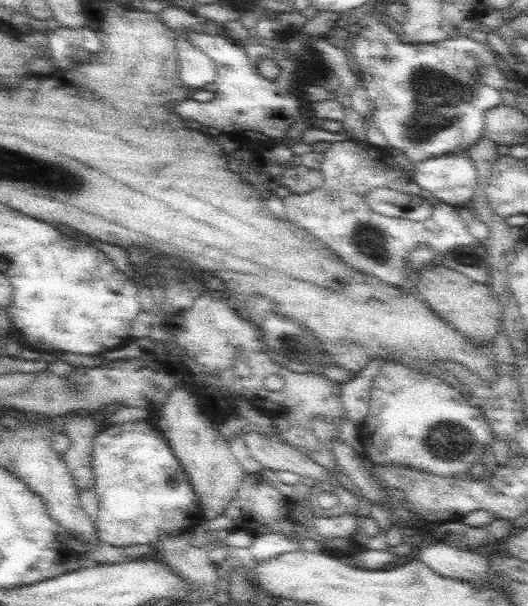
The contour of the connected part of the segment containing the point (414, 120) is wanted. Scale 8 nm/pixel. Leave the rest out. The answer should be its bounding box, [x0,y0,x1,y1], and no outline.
[351,16,511,166]

